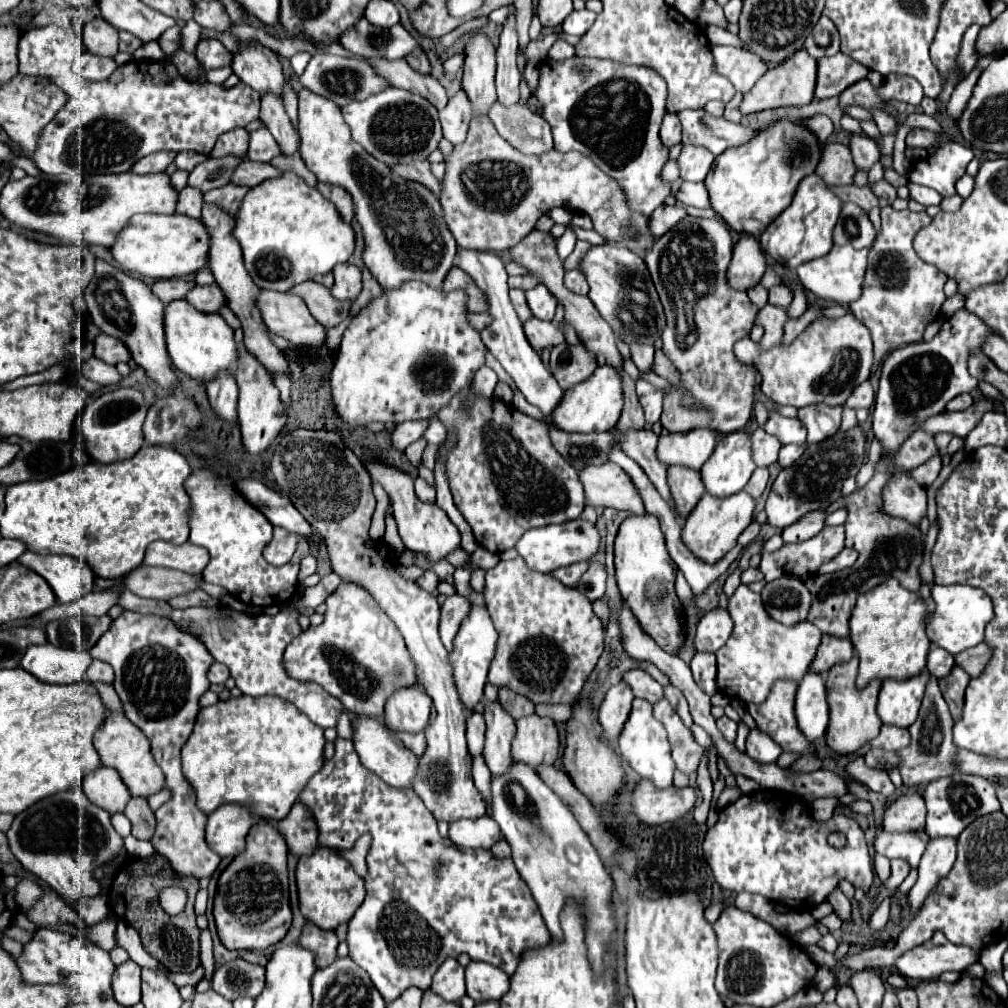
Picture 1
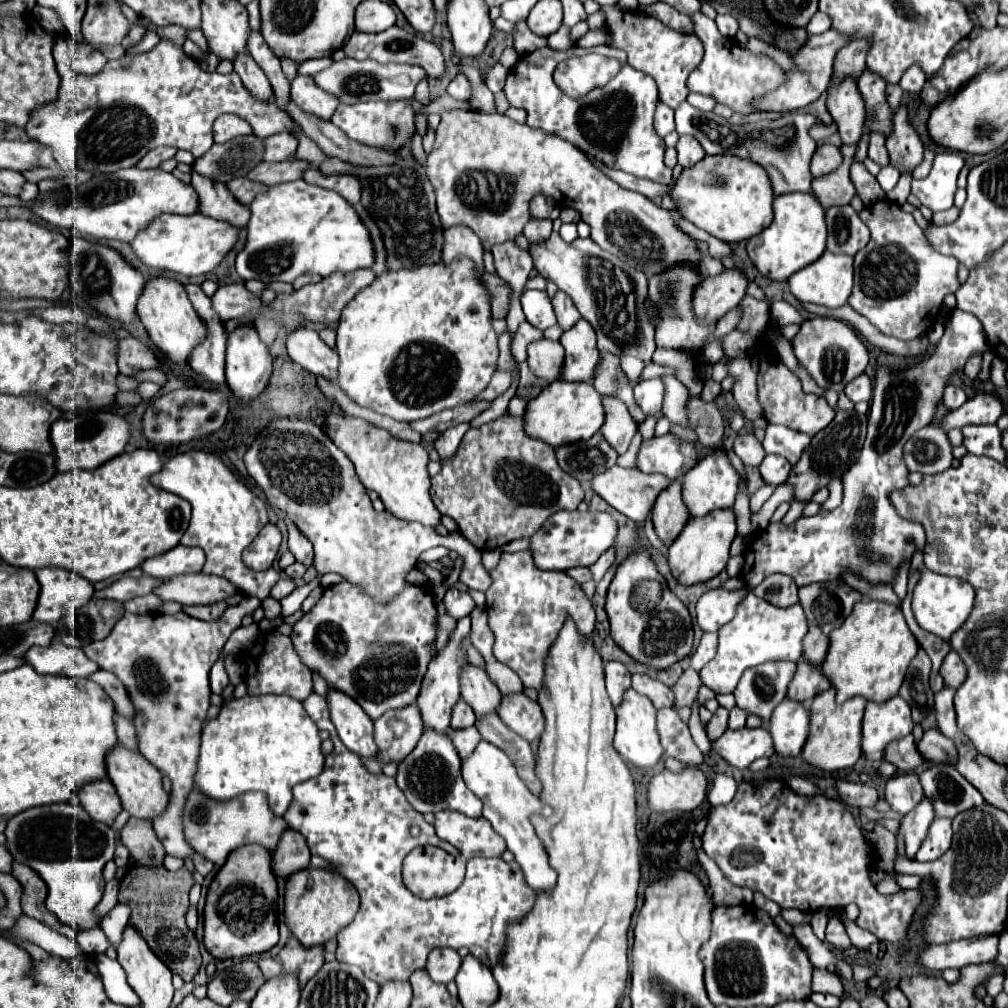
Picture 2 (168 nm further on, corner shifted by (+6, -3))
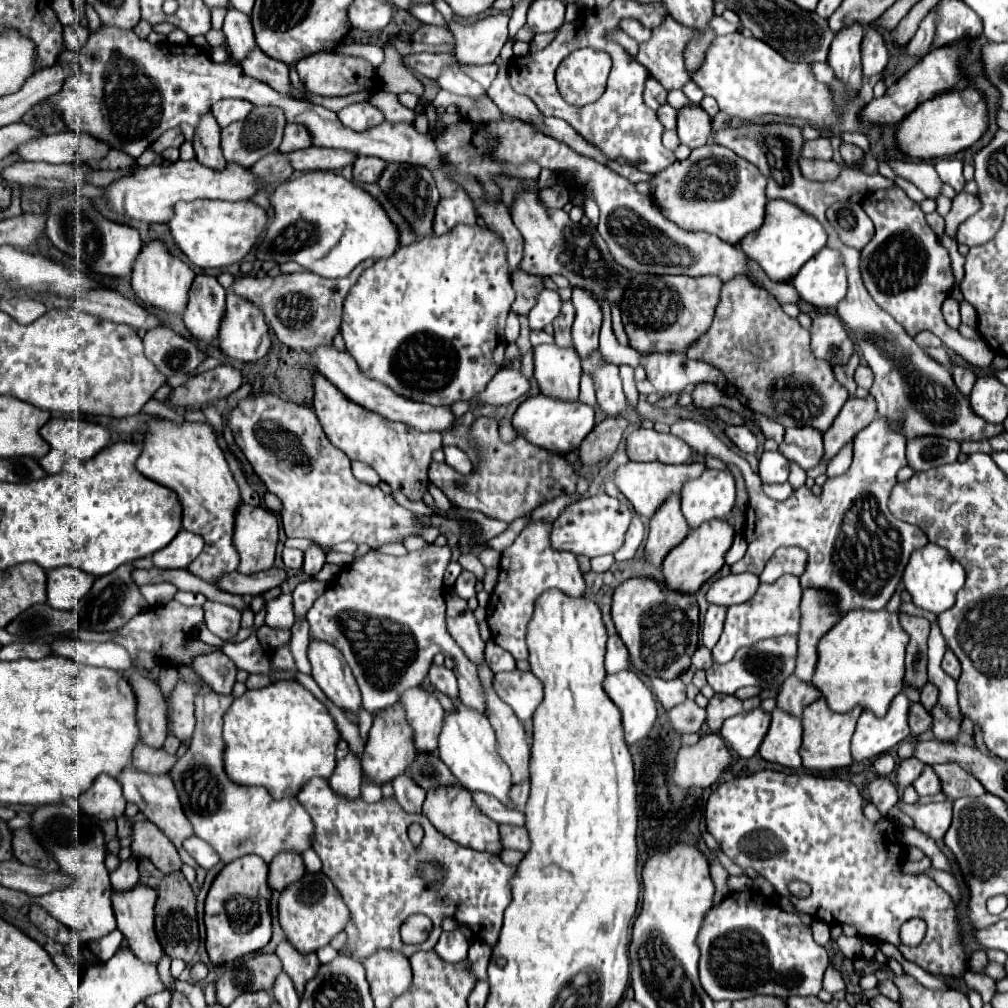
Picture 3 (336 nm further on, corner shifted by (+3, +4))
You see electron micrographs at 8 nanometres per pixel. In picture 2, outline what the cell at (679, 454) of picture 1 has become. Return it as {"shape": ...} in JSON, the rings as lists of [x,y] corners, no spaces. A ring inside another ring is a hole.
{"shape":[[[673,434],[643,440],[637,454],[637,468],[641,472],[665,474],[669,480],[679,480],[697,462],[695,446],[679,440]]]}

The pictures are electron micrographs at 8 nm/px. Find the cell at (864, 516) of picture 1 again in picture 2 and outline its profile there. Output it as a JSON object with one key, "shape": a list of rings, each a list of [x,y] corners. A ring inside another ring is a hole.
{"shape":[[[833,580],[833,582],[821,582],[821,584],[809,584],[799,588],[799,604],[805,610],[809,632],[805,634],[803,642],[803,658],[809,660],[813,666],[819,666],[825,660],[827,646],[829,646],[829,632],[837,628],[853,610],[855,602],[861,600],[861,594],[847,586],[843,580]]]}

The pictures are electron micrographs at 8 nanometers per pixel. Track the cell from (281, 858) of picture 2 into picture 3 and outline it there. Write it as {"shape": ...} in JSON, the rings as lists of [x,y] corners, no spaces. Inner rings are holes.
{"shape":[[[282,851],[270,863],[268,883],[272,889],[282,891],[282,889],[286,889],[286,885],[300,879],[304,873],[306,873],[306,867],[304,867],[302,855],[294,853],[294,851]]]}

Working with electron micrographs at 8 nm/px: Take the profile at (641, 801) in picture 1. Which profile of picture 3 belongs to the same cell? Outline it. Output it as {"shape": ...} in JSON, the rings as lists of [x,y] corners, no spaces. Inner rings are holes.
{"shape":[[[710,733],[692,747],[682,747],[676,755],[672,781],[680,789],[710,787],[730,765],[732,757],[720,735]]]}

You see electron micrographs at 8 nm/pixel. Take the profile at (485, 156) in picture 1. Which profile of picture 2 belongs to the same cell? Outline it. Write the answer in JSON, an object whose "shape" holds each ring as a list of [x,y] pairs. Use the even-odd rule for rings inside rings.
{"shape":[[[453,110],[441,114],[441,124],[437,128],[437,138],[433,150],[427,154],[425,162],[427,178],[435,186],[439,216],[443,226],[453,224],[467,224],[481,240],[485,250],[491,250],[493,244],[515,240],[519,232],[523,232],[525,222],[529,222],[529,202],[535,194],[551,196],[559,206],[575,208],[581,212],[581,220],[591,226],[591,238],[607,252],[623,260],[635,270],[641,270],[645,276],[655,276],[665,272],[677,264],[695,266],[699,272],[705,274],[701,268],[701,252],[697,242],[679,230],[673,212],[653,204],[647,196],[639,192],[625,190],[613,180],[609,180],[603,172],[597,172],[589,158],[575,148],[571,142],[541,132],[539,128],[529,128],[527,124],[519,124],[505,114],[483,114],[475,110]]]}

